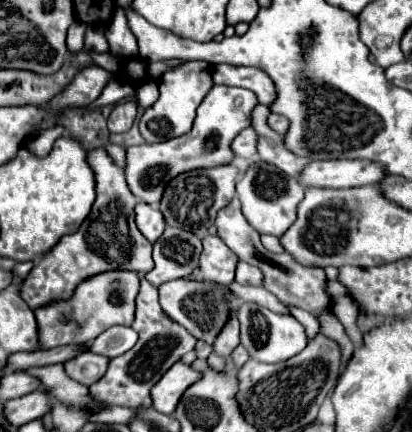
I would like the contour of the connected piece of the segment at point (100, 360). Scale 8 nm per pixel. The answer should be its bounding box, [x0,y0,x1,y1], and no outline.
[65,351,111,387]

